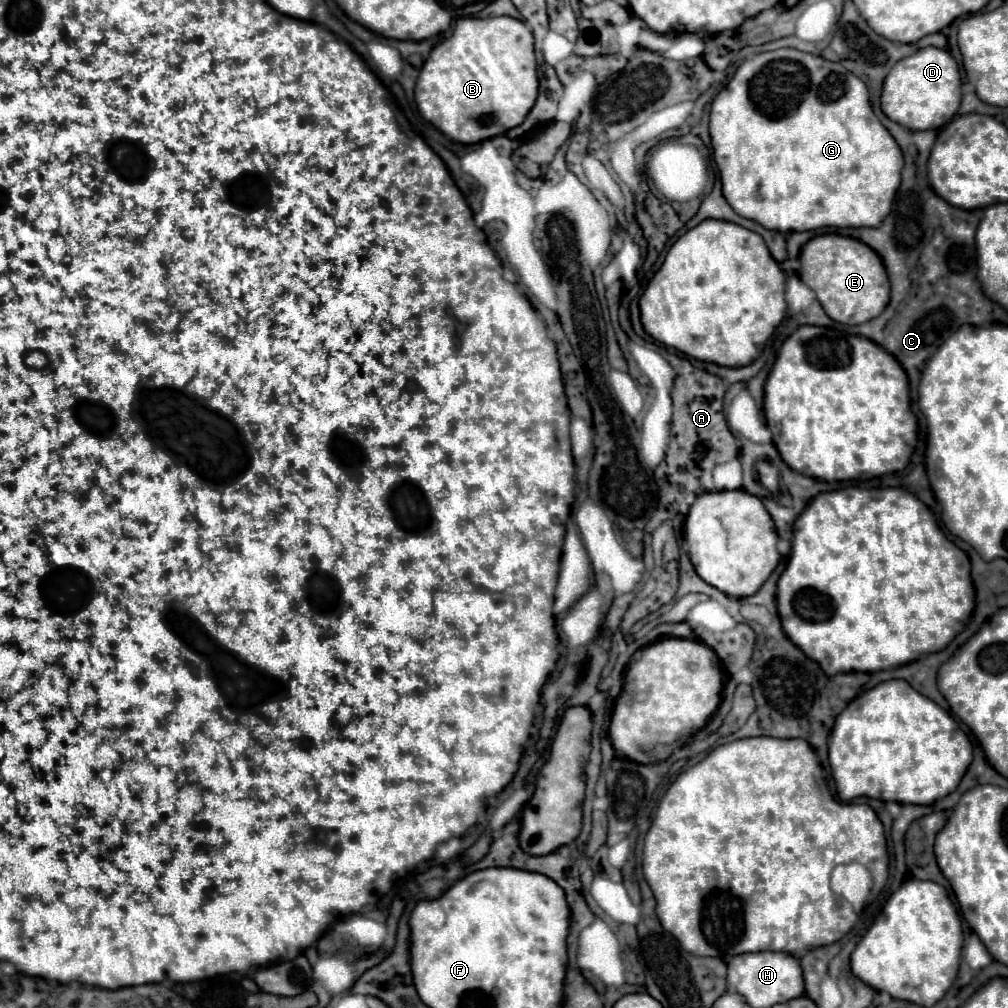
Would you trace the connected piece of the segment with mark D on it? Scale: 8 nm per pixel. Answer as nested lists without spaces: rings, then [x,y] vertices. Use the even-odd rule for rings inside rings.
[[[928,46],[894,64],[892,72],[884,80],[882,98],[880,98],[882,112],[890,120],[910,130],[942,128],[958,112],[960,96],[962,96],[960,86],[962,86],[962,80],[960,80],[958,64],[950,56],[950,52]]]

